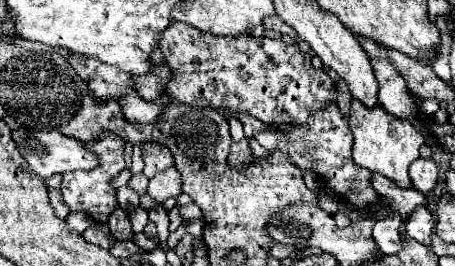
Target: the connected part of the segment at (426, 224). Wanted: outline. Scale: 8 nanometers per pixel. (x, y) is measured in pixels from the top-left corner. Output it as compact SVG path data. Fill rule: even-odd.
M415 207L407 221L405 221L405 229L407 229L407 235L413 237L415 241L427 245L427 249L431 249L431 229L435 227L435 221L433 221L433 215L427 207Z

